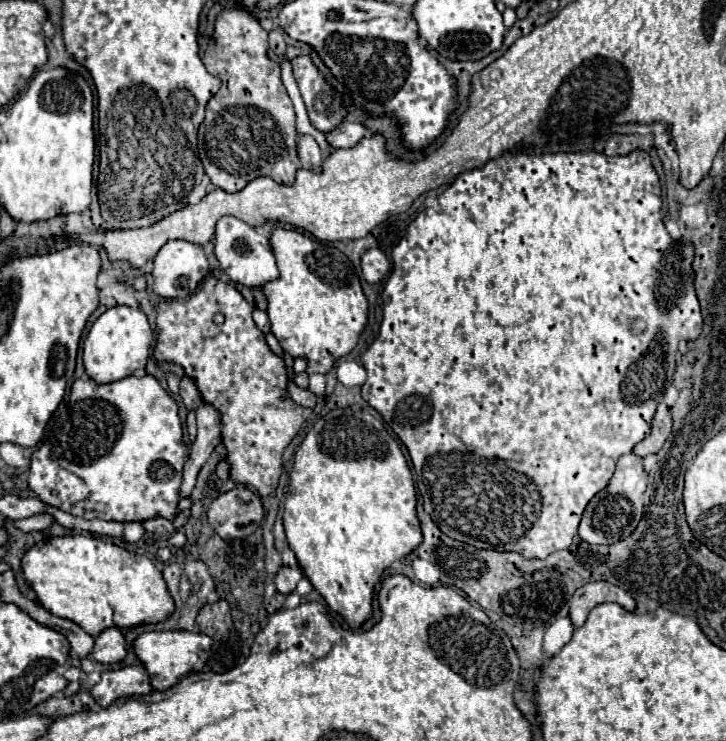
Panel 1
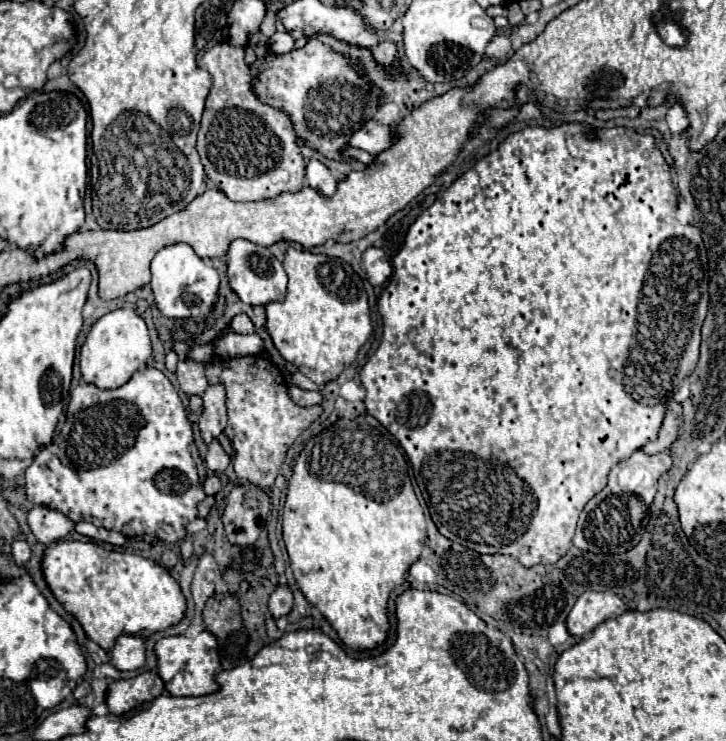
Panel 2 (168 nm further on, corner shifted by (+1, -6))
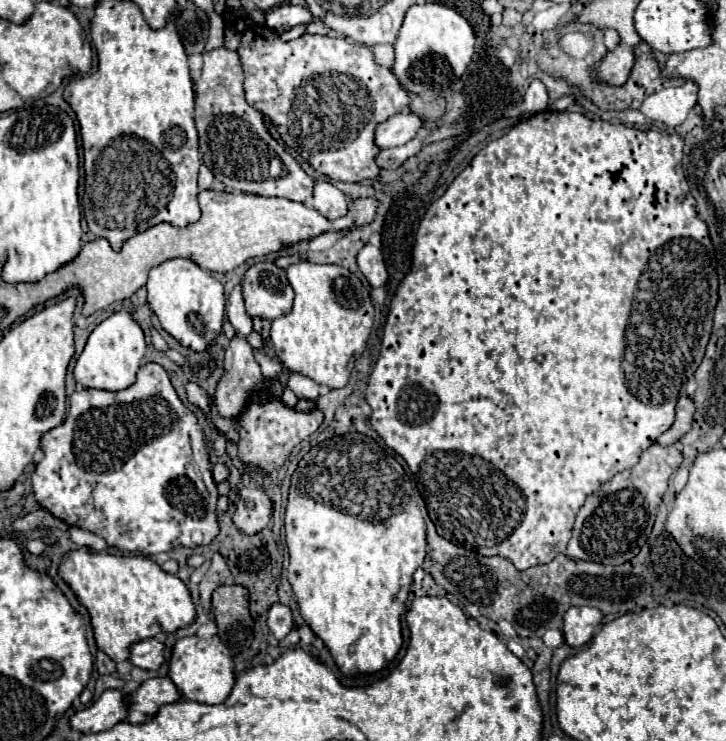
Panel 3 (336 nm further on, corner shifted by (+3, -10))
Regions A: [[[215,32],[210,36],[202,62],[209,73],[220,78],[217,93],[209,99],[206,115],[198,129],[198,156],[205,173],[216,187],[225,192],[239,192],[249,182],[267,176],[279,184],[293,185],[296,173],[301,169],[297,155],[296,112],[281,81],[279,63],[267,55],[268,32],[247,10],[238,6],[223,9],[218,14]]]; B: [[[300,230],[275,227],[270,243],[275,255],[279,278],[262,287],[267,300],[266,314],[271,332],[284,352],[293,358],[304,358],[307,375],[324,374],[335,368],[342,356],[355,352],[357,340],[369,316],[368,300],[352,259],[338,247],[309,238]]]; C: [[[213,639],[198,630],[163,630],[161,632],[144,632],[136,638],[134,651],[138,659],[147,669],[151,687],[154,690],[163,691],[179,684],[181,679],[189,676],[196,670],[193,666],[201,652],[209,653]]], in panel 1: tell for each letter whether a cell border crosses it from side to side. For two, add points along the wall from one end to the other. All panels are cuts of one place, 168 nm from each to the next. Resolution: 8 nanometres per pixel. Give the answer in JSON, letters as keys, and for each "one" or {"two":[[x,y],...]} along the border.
{"A":"one","B":"one","C":"one"}

